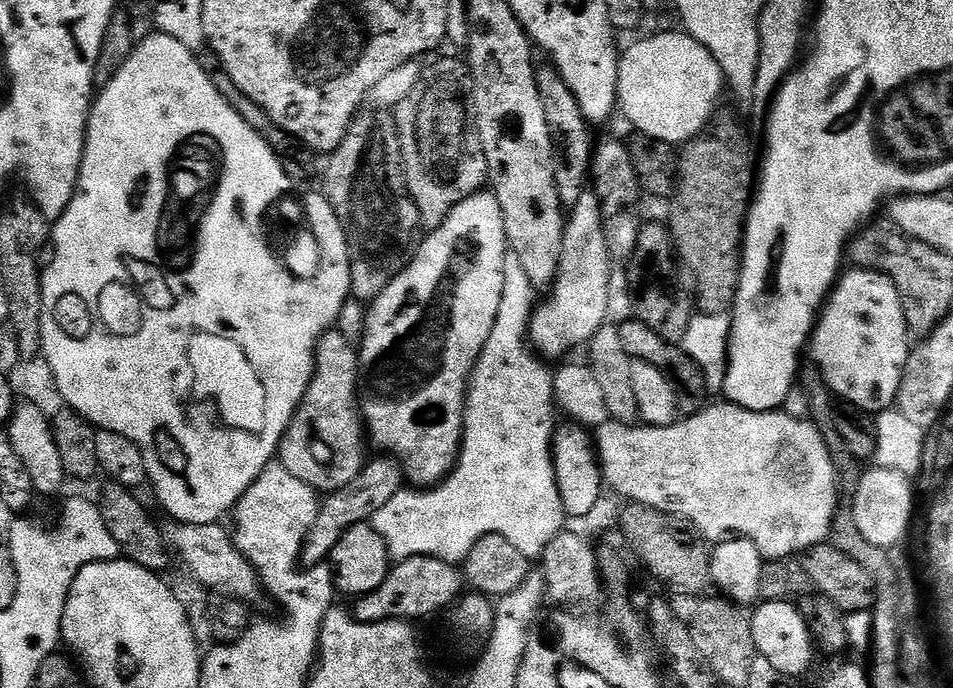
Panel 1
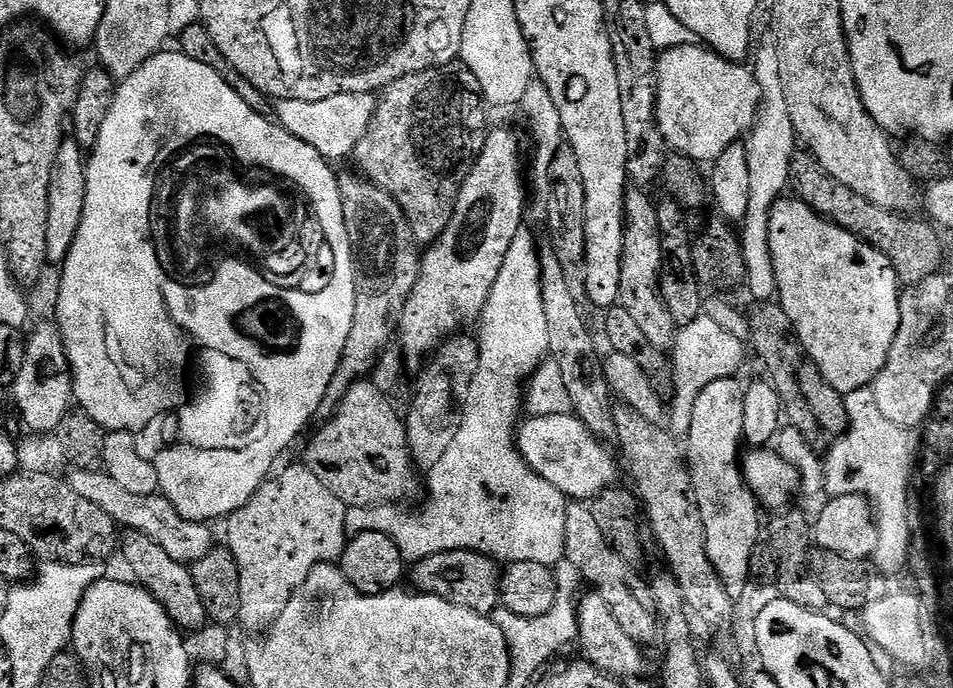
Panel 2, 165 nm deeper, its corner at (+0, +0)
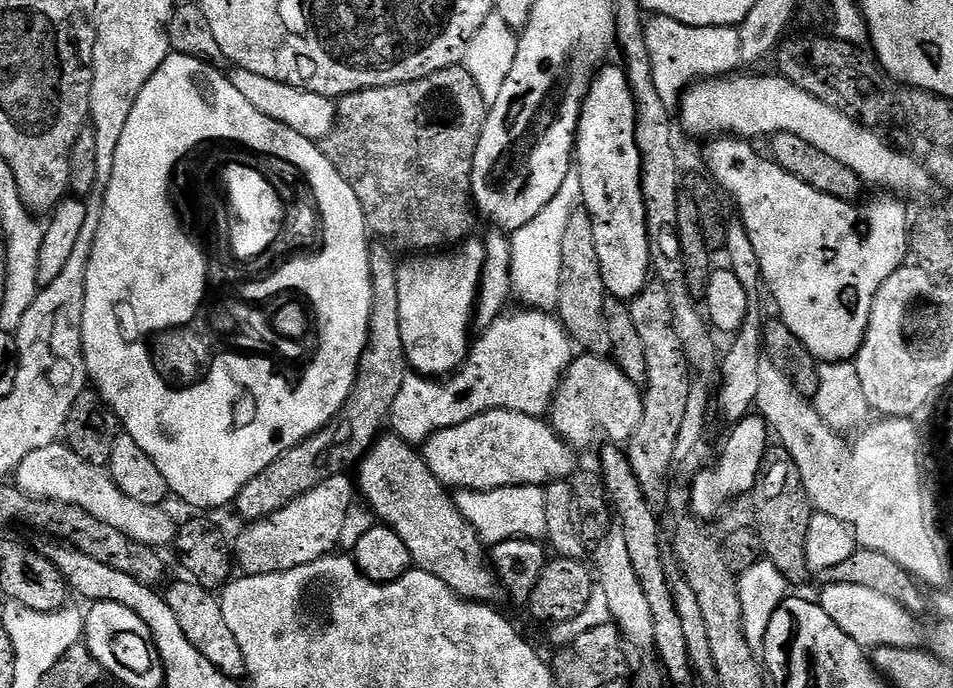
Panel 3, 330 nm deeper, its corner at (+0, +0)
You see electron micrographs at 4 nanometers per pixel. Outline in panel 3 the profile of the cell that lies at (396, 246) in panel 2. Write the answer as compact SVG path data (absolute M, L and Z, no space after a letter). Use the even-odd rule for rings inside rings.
M384 242L373 243L368 254L372 279L370 330L350 398L346 398L342 410L338 410L336 417L326 427L283 452L274 462L270 462L270 466L266 466L266 470L262 470L262 474L246 482L234 501L234 509L244 522L264 520L282 510L282 506L314 490L314 486L347 473L352 463L353 467L363 459L381 433L380 427L383 424L385 427L391 417L394 398L398 398L398 390L410 372L406 350L402 346L402 322L398 318L398 260L392 255L393 249Z

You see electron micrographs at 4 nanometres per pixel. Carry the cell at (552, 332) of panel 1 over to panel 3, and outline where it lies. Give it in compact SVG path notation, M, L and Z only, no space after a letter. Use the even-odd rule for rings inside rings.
M601 67L600 71L596 73L596 77L592 79L592 84L588 87L588 93L580 111L580 121L576 127L574 170L580 176L580 195L582 197L583 207L586 209L590 222L594 226L594 246L598 246L598 262L602 266L602 282L604 283L605 293L609 297L630 302L649 284L652 259L650 258L650 242L648 241L648 231L646 230L645 206L642 202L642 158L640 157L638 142L636 141L636 103L632 98L632 91L628 86L628 79L624 77L623 67L608 67Z

